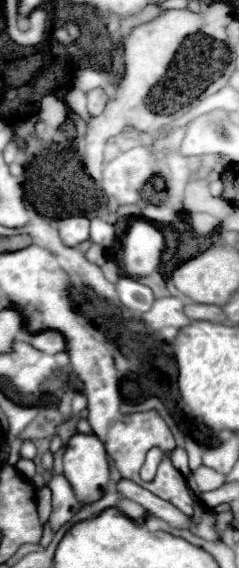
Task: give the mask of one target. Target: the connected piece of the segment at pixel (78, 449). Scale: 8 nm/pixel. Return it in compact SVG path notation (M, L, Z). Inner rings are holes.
M76 432L68 444L66 444L66 452L64 452L64 476L68 478L68 482L72 482L72 490L76 490L76 498L80 498L82 504L94 502L98 500L106 488L108 488L108 456L104 450L104 444L100 442L100 438L96 438L96 434L82 434Z

